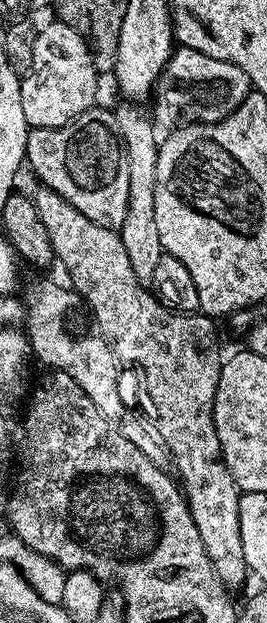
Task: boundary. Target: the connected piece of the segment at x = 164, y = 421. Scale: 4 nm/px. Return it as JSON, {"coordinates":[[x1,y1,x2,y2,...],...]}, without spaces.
{"coordinates":[[38,186,36,193,32,194,32,200,34,207,37,209,37,217,41,217,41,225,45,225,45,233,49,233,49,241,51,242,51,248,55,254,55,259,58,262,63,262,63,267,67,270,67,275,71,278,69,281,70,286,80,300,87,299,87,307,91,310,91,315,95,318,95,323,98,334,110,343,110,347,115,352,115,356,118,362,122,364,124,368,132,367,135,370,135,379,139,382,139,403,142,414,151,419,161,431,163,437,165,437,165,444,171,450,171,461,174,470,179,470,177,474,178,482,181,484,181,490,186,498,187,505,191,509,191,516,193,521,197,525,197,529,201,533,203,538,203,544,207,546,207,555,211,559,211,562,215,565,215,570,219,572,219,580,224,585,232,585,231,583,239,583,243,578,248,578,249,572,247,570,247,562,243,556,243,550,241,549,241,537,238,530,233,529,226,523,226,519,231,521,238,520,239,517,239,496,240,492,237,490,234,483,231,482,231,474,229,469,225,465,223,460,223,454,221,453,221,441,217,441,217,429,215,428,215,419,211,415,213,413,213,405,215,404,215,390,217,389,217,381,219,380,219,368,221,366,221,358,219,359,219,339,215,336,215,327,213,324,212,316,202,313,184,313,182,311,171,311,167,307,164,307,150,290,144,284,140,283,138,277,133,273,133,265,129,265,129,253,125,253,125,245,121,241,118,230,102,227,97,225,93,221,89,221,89,217,85,217,85,213,81,213,71,205,65,198,53,190,49,190,47,187]]}

